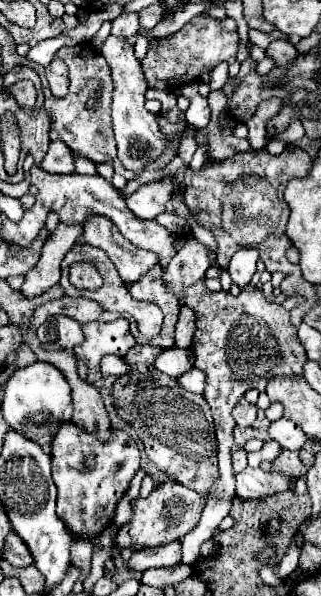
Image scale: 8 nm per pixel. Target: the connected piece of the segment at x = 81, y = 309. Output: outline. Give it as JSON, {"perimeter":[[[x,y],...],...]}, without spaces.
{"perimeter":[[[63,296],[59,300],[47,302],[43,306],[39,306],[33,314],[33,322],[31,326],[37,328],[39,322],[45,322],[47,316],[69,316],[73,320],[77,320],[79,324],[87,324],[87,322],[107,322],[107,310],[103,310],[97,302],[91,302],[89,298],[71,298],[71,296]]]}

